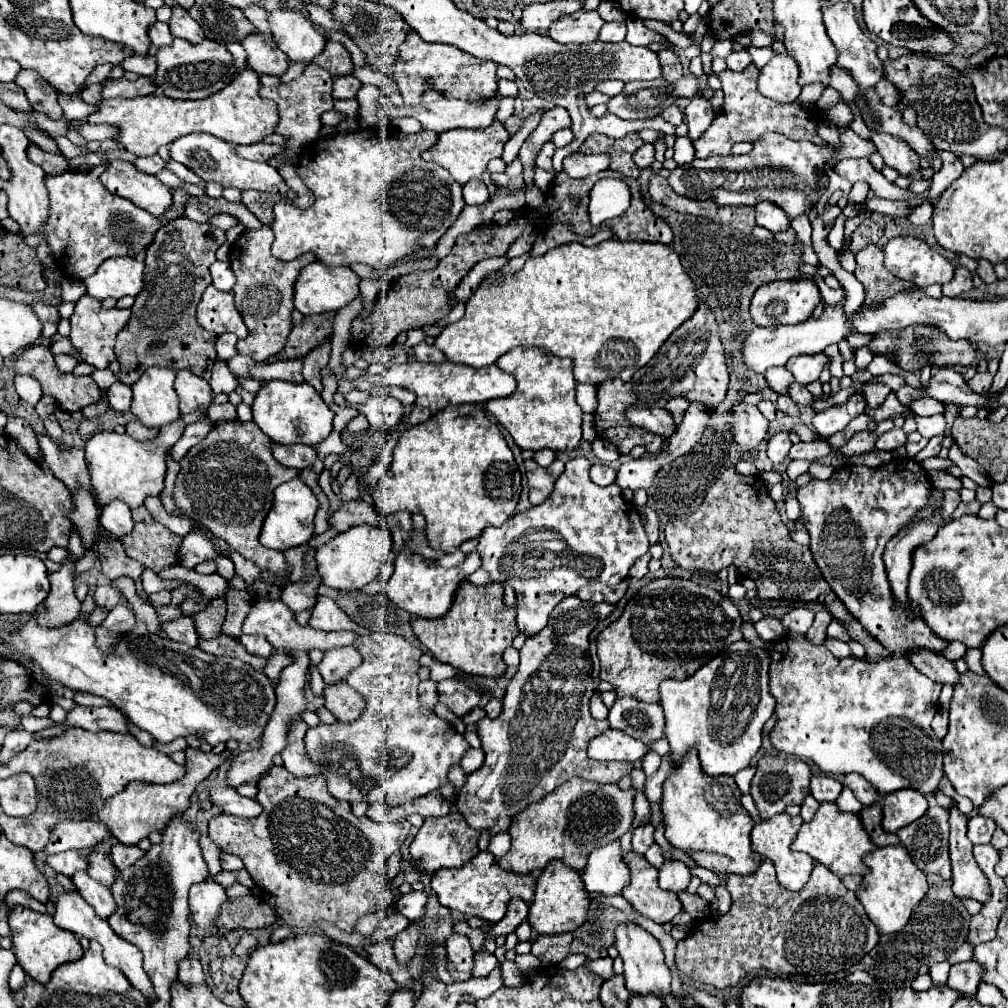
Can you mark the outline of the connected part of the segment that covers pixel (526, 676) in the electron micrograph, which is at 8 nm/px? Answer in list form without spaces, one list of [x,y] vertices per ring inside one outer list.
[[[570,595],[556,605],[556,609],[548,619],[548,625],[540,633],[526,639],[524,647],[520,649],[518,671],[506,687],[506,695],[502,699],[504,707],[500,717],[496,719],[484,717],[478,721],[478,737],[482,741],[482,751],[486,759],[484,765],[474,775],[466,777],[466,783],[462,785],[460,797],[456,801],[458,811],[466,817],[466,821],[474,829],[478,831],[490,829],[492,835],[506,831],[516,813],[524,811],[530,803],[540,801],[568,779],[580,777],[594,783],[618,783],[624,775],[630,773],[632,763],[594,761],[586,753],[588,741],[608,729],[608,723],[596,721],[590,715],[594,681],[592,681],[592,659],[588,657],[588,635],[596,627],[596,623],[604,619],[612,609],[614,605],[610,603],[582,601],[580,597]]]

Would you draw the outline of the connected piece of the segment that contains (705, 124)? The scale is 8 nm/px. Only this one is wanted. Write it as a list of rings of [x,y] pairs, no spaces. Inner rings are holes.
[[[694,97],[684,109],[684,115],[686,115],[686,125],[688,125],[688,137],[692,141],[700,139],[700,135],[710,127],[710,123],[716,117],[710,101],[704,97]]]

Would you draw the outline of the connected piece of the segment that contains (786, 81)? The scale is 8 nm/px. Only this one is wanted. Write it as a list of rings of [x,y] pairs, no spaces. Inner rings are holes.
[[[786,53],[774,55],[762,69],[758,77],[758,91],[780,103],[794,101],[800,95],[798,67],[796,59]]]

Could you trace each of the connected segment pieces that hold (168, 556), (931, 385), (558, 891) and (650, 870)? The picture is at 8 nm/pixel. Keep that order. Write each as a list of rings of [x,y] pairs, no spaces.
[[[144,505],[134,509],[132,515],[136,523],[134,531],[122,537],[128,557],[156,571],[174,565],[178,561],[176,549],[182,543],[182,537],[168,531],[168,527],[164,527],[162,523],[156,523],[156,519],[152,519],[150,511]]]
[[[951,367],[940,368],[935,375],[931,376],[928,385],[920,385],[920,387],[910,387],[910,385],[902,385],[896,391],[896,397],[900,399],[900,403],[910,405],[914,399],[920,397],[934,397],[942,403],[954,403],[954,405],[974,405],[974,407],[986,407],[986,401],[990,399],[990,393],[984,395],[976,395],[974,391],[970,391],[966,387],[966,381],[962,377],[962,373],[956,373]]]
[[[552,861],[542,871],[542,875],[536,879],[536,897],[530,905],[528,923],[538,935],[558,935],[578,929],[582,923],[586,923],[590,913],[588,895],[584,895],[584,887],[580,887],[580,873],[574,869],[568,869],[562,861]]]
[[[636,851],[626,853],[624,861],[632,871],[630,883],[622,891],[626,901],[656,923],[672,921],[672,917],[682,911],[682,903],[678,901],[676,893],[660,889],[658,869],[652,867],[644,855],[636,855]]]

